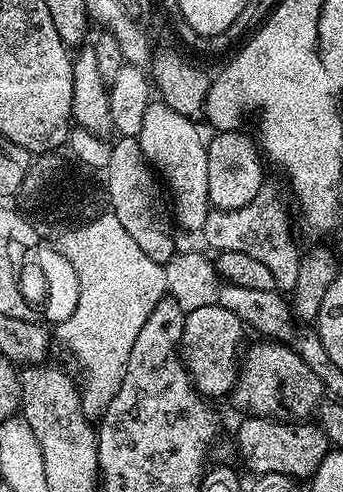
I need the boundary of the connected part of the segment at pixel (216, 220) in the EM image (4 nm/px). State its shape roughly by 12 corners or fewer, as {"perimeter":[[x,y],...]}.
{"perimeter":[[268,191],[210,211],[201,238],[248,254],[277,288],[295,289],[300,259],[284,206]]}

